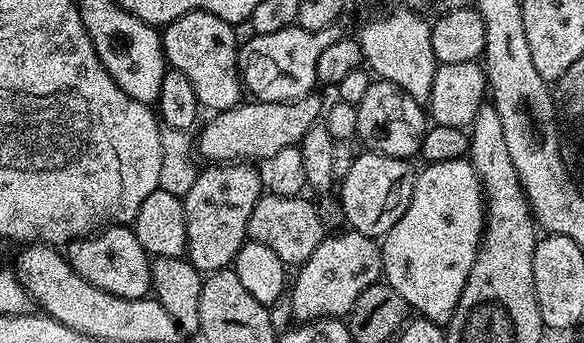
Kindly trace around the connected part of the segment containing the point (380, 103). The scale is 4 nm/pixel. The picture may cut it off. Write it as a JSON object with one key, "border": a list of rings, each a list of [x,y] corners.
{"border":[[[376,79],[372,82],[365,98],[361,98],[357,106],[357,140],[363,143],[364,149],[372,152],[383,152],[402,160],[414,157],[420,151],[428,127],[429,116],[424,105],[409,98],[405,90],[388,80]]]}

